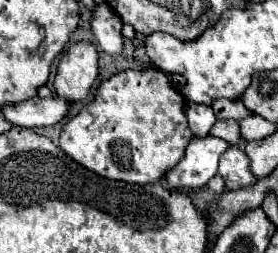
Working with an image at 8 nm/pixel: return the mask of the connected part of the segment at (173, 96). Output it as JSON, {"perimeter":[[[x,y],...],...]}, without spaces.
{"perimeter":[[[123,71],[113,75],[109,81],[103,81],[97,87],[95,99],[85,105],[79,115],[65,123],[59,145],[71,159],[101,177],[137,185],[155,183],[163,177],[163,171],[169,171],[173,163],[179,163],[179,159],[185,155],[187,143],[193,139],[183,115],[183,105],[185,99],[171,87],[169,79],[161,71]]]}

